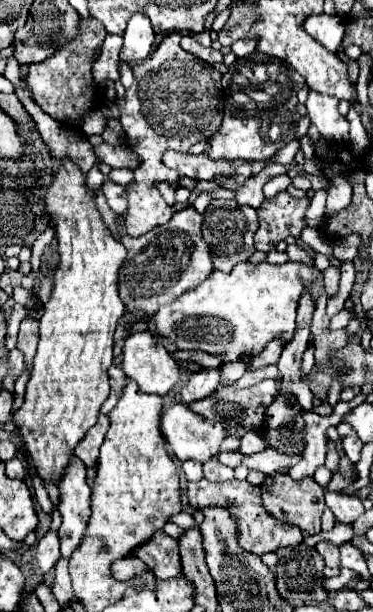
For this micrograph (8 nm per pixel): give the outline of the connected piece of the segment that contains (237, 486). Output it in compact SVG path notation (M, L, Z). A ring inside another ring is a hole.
M195 481L195 483L187 483L187 499L189 505L223 505L227 507L231 513L237 515L239 523L239 545L255 555L263 555L269 551L277 551L279 547L295 547L303 541L301 529L297 529L295 525L289 523L279 523L277 519L273 519L271 515L265 513L263 505L261 505L261 491L259 487L251 485L249 481L227 481L227 483L211 483L211 481Z

